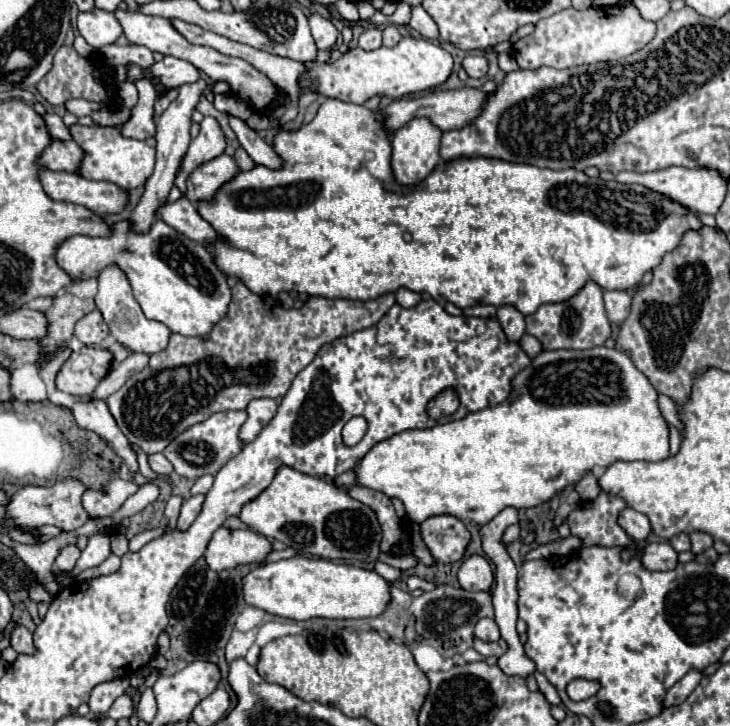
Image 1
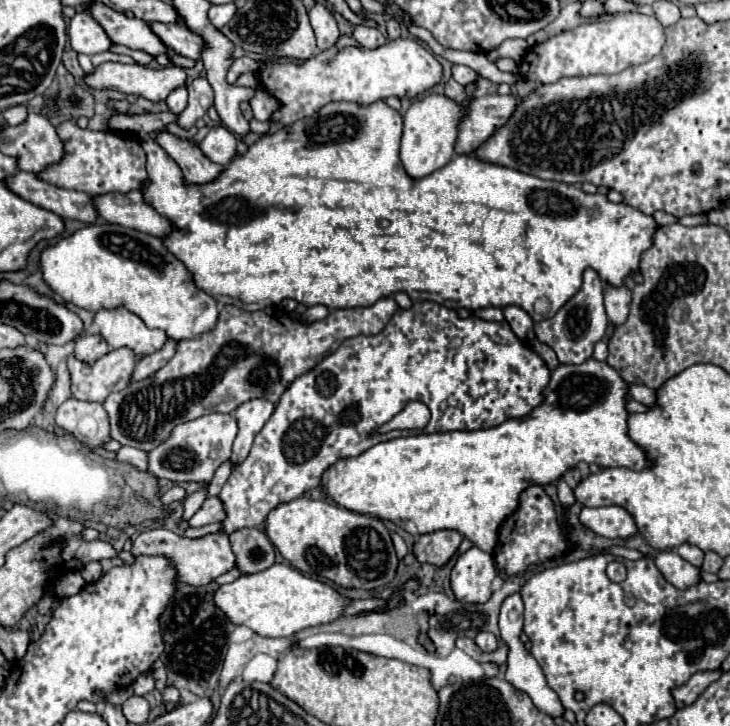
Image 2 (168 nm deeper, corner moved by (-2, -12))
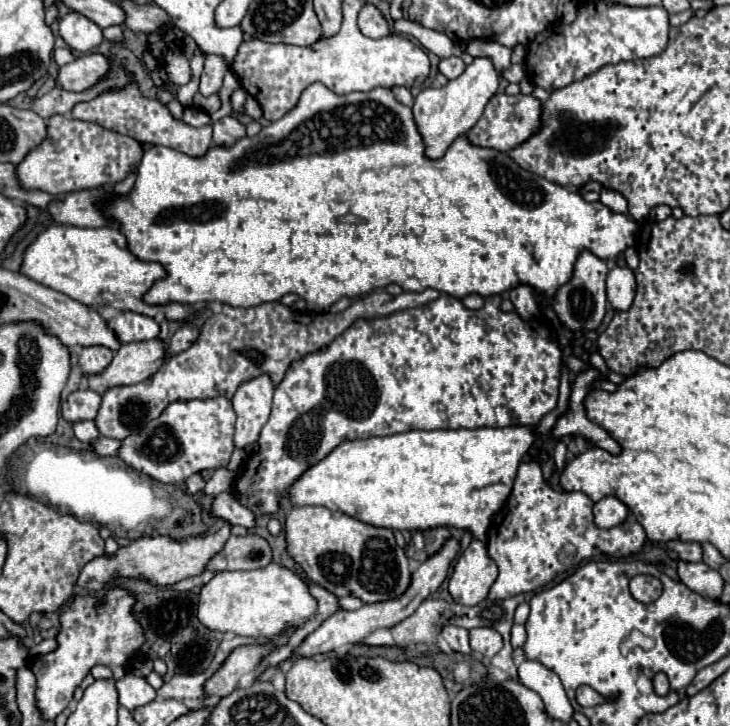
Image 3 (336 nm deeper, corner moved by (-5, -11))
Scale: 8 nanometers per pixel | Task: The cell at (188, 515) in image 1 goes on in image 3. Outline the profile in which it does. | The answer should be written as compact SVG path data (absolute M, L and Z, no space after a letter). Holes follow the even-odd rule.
M229 491L225 493L219 493L215 499L213 499L213 505L211 505L211 515L213 517L219 517L223 521L229 521L233 525L241 525L241 527L247 527L251 529L255 525L255 515L241 507L241 503L237 501L237 497Z

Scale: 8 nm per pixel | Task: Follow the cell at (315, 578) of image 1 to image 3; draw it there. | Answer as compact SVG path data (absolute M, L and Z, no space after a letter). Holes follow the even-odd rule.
M269 563L253 571L221 571L201 589L197 617L213 631L231 631L247 637L275 637L303 625L317 611L317 599L301 577L279 565Z

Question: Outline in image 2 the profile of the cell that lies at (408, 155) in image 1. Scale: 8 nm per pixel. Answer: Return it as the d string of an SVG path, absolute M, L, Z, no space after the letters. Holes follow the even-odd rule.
M476 84L464 86L466 98L462 102L456 102L442 94L428 94L424 100L412 102L408 112L404 114L404 134L402 134L402 148L400 158L406 168L406 172L412 178L422 178L426 174L432 174L434 170L442 168L454 158L454 142L458 138L458 124L460 118L466 116L466 108L472 102L476 92Z

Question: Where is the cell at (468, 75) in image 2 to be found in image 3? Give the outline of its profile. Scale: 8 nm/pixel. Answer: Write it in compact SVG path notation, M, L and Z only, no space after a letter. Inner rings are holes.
M447 57L447 59L441 59L439 71L441 71L447 79L457 79L457 77L465 71L465 63L463 63L463 59L459 59L459 57Z

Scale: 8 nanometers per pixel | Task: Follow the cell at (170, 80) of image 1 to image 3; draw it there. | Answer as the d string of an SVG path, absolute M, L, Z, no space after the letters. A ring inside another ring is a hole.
M89 53L77 57L73 63L59 67L57 85L67 91L85 91L107 77L111 59L101 53Z

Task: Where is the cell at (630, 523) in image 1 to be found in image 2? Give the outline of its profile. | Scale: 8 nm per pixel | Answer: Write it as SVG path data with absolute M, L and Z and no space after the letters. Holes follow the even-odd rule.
M600 506L600 508L582 508L580 522L606 538L630 538L638 532L634 518L620 506Z

